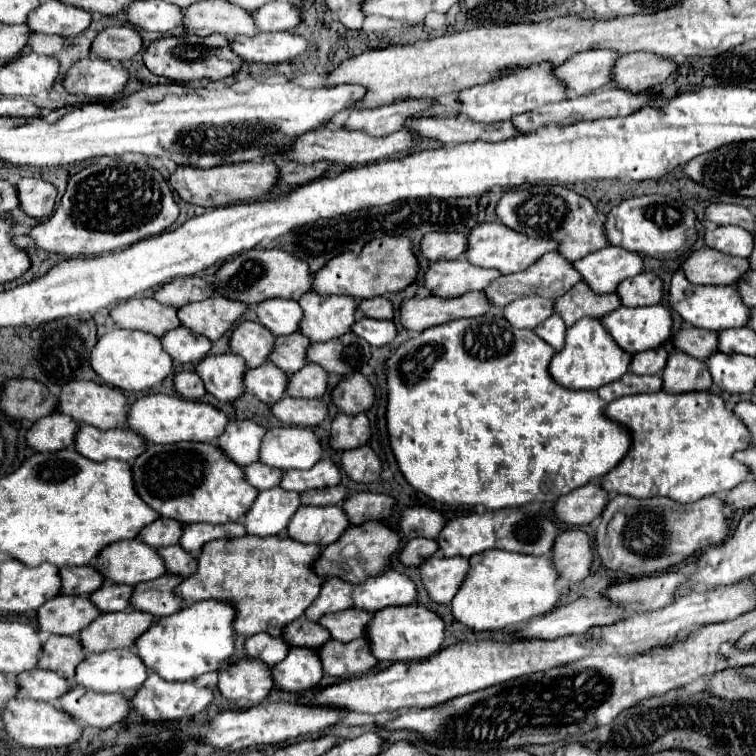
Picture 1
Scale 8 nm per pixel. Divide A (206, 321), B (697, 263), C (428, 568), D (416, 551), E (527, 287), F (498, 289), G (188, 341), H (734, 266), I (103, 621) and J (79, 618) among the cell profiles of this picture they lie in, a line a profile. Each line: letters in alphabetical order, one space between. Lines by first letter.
A
B H
C
D
E F
G
I
J

